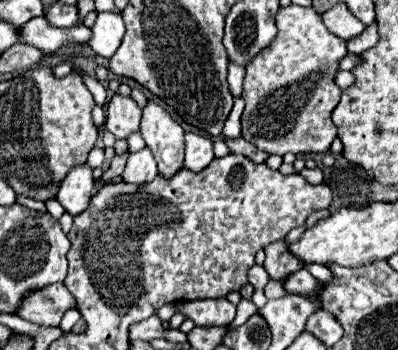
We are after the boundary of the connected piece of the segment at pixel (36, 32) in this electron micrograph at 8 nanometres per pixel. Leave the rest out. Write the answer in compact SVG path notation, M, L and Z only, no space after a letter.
M46 16L32 18L18 30L20 42L38 48L44 54L52 54L66 44L86 44L92 36L92 28L78 24L70 28L58 28L48 22Z

